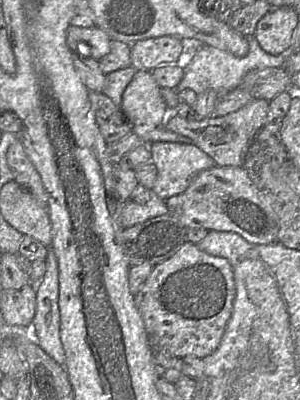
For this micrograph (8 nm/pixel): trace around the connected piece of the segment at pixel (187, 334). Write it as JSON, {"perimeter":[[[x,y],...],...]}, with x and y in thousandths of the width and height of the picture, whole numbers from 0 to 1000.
{"perimeter":[[[617,605],[557,650],[513,663],[447,740],[480,803],[500,870],[533,925],[590,920],[623,890],[683,895],[730,868],[787,743],[770,660]]]}

